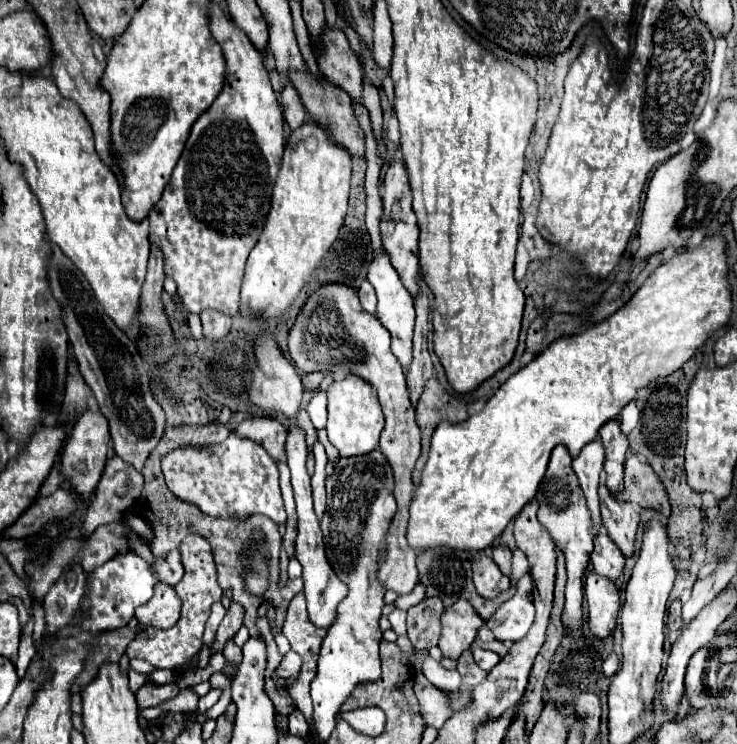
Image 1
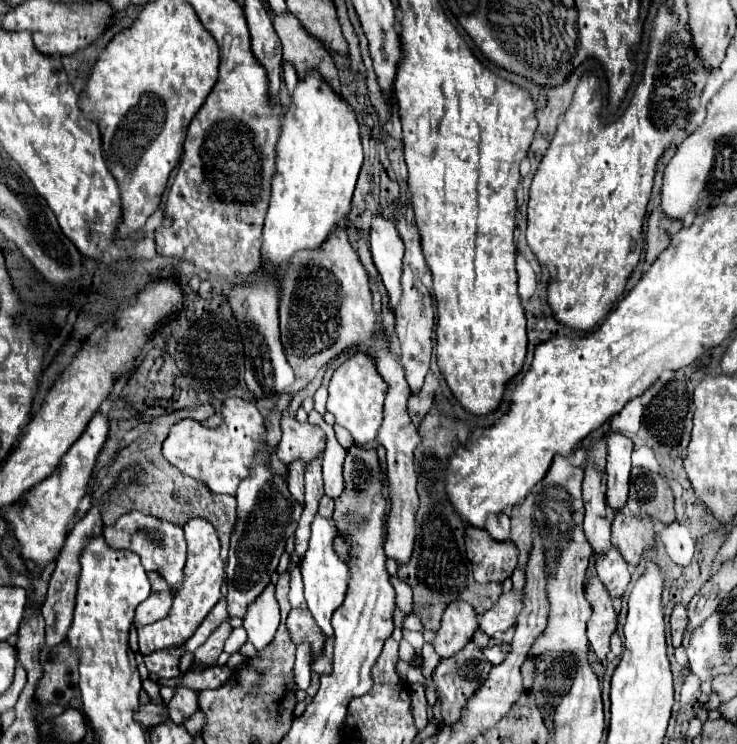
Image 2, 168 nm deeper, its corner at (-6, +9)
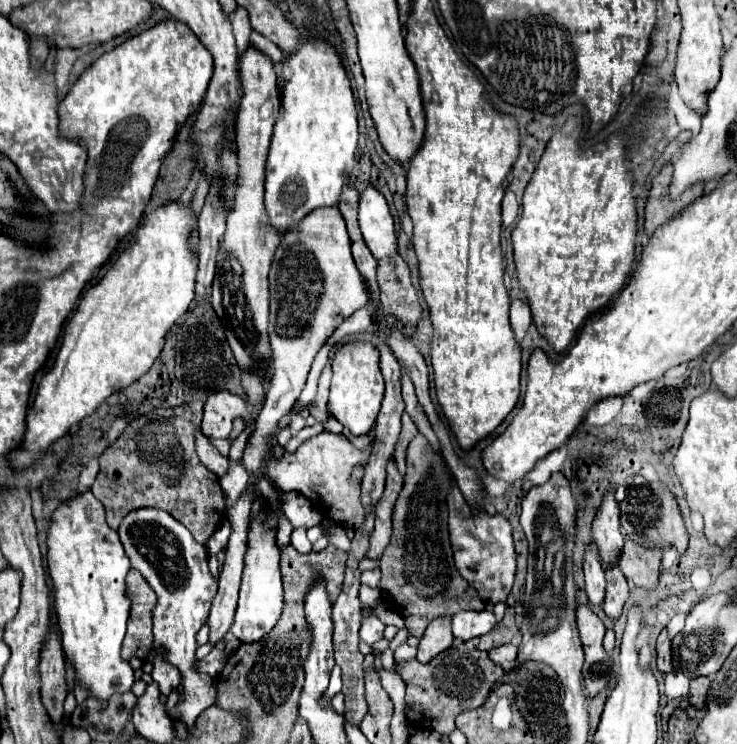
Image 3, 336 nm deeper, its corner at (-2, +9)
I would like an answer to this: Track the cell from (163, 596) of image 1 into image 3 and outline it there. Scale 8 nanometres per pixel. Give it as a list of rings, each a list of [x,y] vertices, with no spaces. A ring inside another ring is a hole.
[[[131,570],[127,576],[127,594],[133,602],[133,608],[131,608],[131,618],[123,640],[121,656],[125,660],[133,656],[143,660],[153,642],[153,608],[157,598],[153,588],[147,584],[147,580],[143,580],[141,572],[135,570]]]

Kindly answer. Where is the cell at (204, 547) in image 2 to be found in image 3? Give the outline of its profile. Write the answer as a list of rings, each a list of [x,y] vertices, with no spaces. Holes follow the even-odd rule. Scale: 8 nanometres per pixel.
[[[225,520],[225,522],[215,530],[215,534],[211,536],[211,540],[207,540],[207,544],[205,544],[207,554],[219,554],[219,552],[227,546],[229,532],[231,532],[231,528],[229,528],[229,522]]]

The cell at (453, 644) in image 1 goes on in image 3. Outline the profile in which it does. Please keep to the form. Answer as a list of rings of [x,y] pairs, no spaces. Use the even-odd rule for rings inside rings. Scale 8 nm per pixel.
[[[451,614],[439,616],[425,630],[425,634],[423,634],[423,638],[421,638],[419,646],[417,646],[417,650],[419,650],[417,660],[419,662],[429,662],[439,652],[451,648],[453,642],[455,642],[455,636],[451,632]]]

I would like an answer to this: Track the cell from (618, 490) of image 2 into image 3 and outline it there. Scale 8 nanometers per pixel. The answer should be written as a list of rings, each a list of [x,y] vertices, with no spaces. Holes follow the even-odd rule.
[[[609,486],[601,508],[597,510],[593,522],[593,542],[599,548],[603,566],[617,560],[623,546],[623,536],[619,530],[619,500],[615,498],[615,486]]]

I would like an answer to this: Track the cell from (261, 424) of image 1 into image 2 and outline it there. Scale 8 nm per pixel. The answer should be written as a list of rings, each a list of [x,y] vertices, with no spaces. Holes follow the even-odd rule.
[[[283,416],[281,420],[283,438],[277,446],[277,458],[287,468],[295,460],[301,460],[305,466],[319,458],[325,452],[325,432],[309,422],[297,422],[293,416]]]

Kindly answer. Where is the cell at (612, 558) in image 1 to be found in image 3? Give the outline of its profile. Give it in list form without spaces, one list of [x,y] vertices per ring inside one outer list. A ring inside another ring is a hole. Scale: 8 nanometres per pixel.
[[[609,564],[605,568],[605,574],[607,574],[607,590],[603,600],[603,610],[611,620],[617,620],[621,616],[623,604],[629,598],[629,586],[617,564]]]

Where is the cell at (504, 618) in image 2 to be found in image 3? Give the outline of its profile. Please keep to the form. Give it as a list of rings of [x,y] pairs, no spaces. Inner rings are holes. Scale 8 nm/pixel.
[[[467,610],[453,616],[453,634],[459,640],[471,640],[477,636],[483,636],[485,632],[491,632],[497,626],[497,618],[493,610]]]

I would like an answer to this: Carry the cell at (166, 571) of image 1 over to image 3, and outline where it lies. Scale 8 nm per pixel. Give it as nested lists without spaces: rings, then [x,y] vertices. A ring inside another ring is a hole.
[[[139,508],[129,512],[117,532],[125,554],[131,560],[131,566],[145,576],[159,598],[153,618],[155,640],[145,660],[155,662],[157,656],[163,656],[163,660],[181,670],[185,702],[179,702],[169,716],[173,720],[181,718],[185,724],[193,726],[197,716],[217,700],[217,684],[214,679],[193,670],[193,652],[197,650],[195,634],[207,622],[211,600],[217,592],[217,582],[207,568],[205,546],[199,544],[191,532],[179,524],[179,520],[157,508]]]

